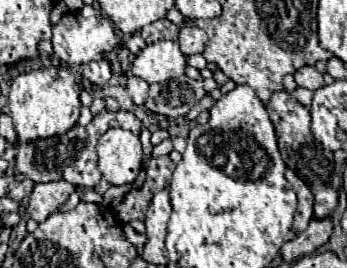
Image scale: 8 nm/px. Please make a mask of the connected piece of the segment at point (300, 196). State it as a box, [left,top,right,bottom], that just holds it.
[286,168,314,234]

